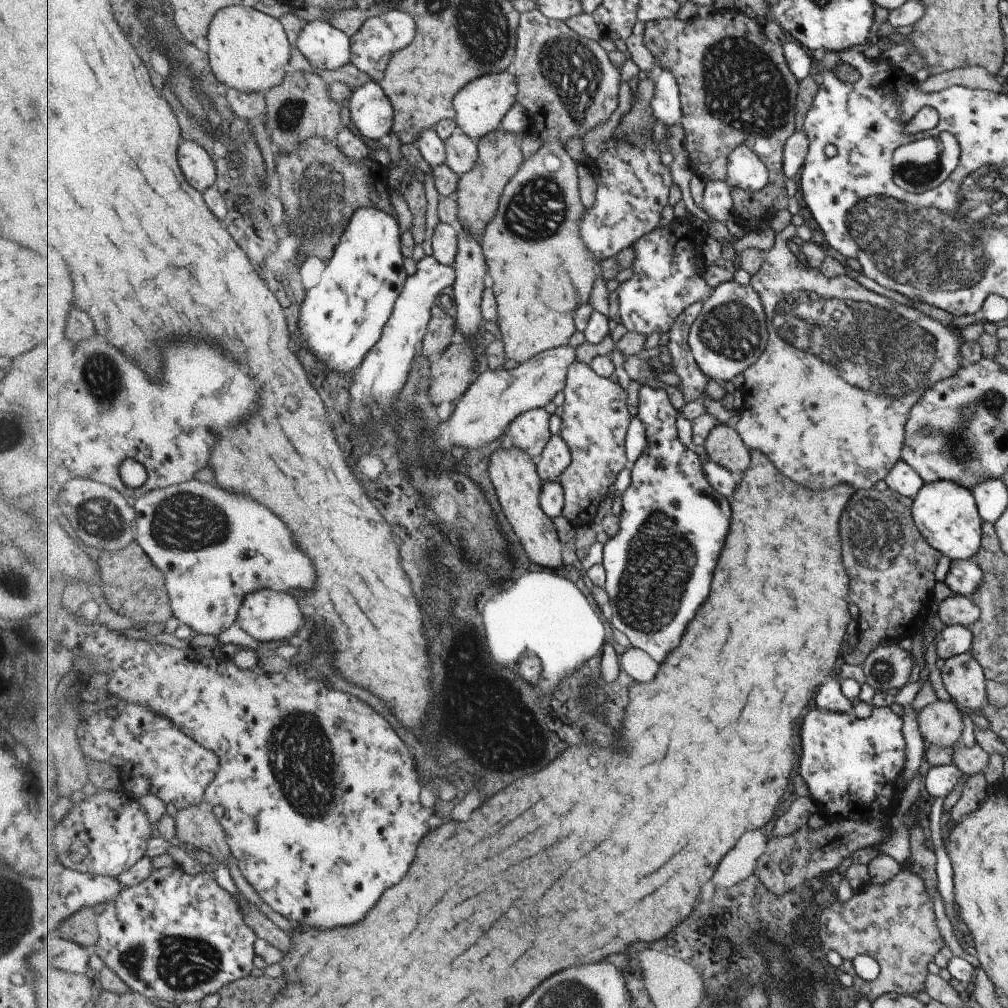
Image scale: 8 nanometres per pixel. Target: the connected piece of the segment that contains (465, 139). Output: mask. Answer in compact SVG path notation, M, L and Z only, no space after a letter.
M456 132L446 141L446 164L463 176L477 164L480 156L479 140L463 132Z

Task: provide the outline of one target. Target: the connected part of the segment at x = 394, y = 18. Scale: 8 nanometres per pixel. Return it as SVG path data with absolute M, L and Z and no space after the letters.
M401 10L385 12L367 18L362 28L352 37L352 60L353 64L363 75L367 75L370 81L381 84L385 79L389 64L397 52L409 47L416 40L416 18L413 13Z

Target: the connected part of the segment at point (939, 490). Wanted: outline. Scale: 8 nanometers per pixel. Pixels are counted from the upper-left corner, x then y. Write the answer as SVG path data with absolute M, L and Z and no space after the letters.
M949 480L924 483L912 499L910 516L922 540L949 560L973 559L975 552L978 552L982 521L969 489Z

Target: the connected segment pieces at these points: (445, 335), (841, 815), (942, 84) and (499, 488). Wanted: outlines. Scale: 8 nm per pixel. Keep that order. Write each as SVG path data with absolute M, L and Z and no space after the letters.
M443 306L434 307L427 335L421 345L421 354L429 357L440 351L445 352L452 346L451 336L457 332L455 326L456 320L443 310Z
M873 707L871 709L871 715L864 720L858 720L851 713L828 712L827 710L815 710L815 708L813 708L813 712L809 712L809 716L805 716L805 728L801 728L801 764L799 764L799 775L807 785L809 797L815 802L815 806L817 807L815 813L825 819L825 822L839 821L852 817L858 818L859 821L877 820L886 829L887 838L894 832L888 819L897 804L898 795L904 788L904 786L898 788L896 785L905 762L904 740L902 738L901 726L902 719L891 712L889 707Z
M967 66L929 75L924 82L919 83L919 88L923 92L939 92L939 90L945 90L954 85L989 90L993 93L1000 93L1003 90L996 78L979 66Z
M519 447L499 448L490 461L489 475L493 480L499 504L513 532L521 540L525 554L545 570L554 572L559 566L563 566L563 542L559 540L553 518L541 508L540 498L544 482L538 473L537 461Z

